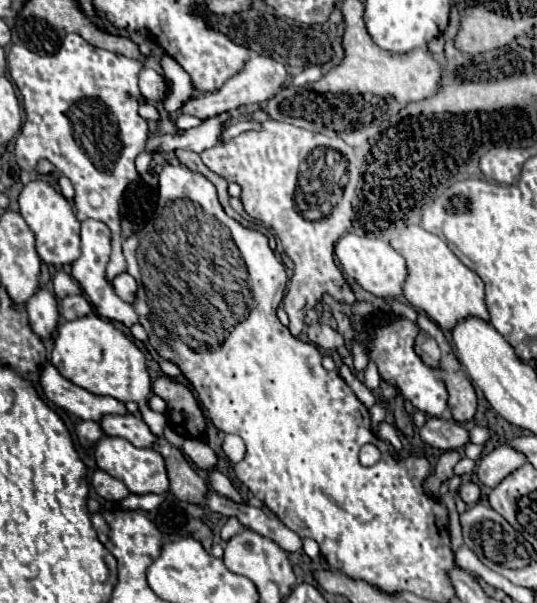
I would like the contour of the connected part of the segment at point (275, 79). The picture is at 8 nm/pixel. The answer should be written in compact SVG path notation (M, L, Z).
M253 55L253 57L247 59L247 63L243 65L243 69L239 73L235 73L231 79L225 81L225 85L221 89L217 89L213 93L205 93L203 97L193 97L193 99L185 101L181 109L169 113L169 119L175 121L183 113L199 117L199 119L209 119L211 115L221 115L225 111L241 109L241 107L247 107L247 105L259 105L259 103L271 99L271 95L279 93L283 89L285 81L287 81L287 71L285 71L283 63L277 63L271 57Z

